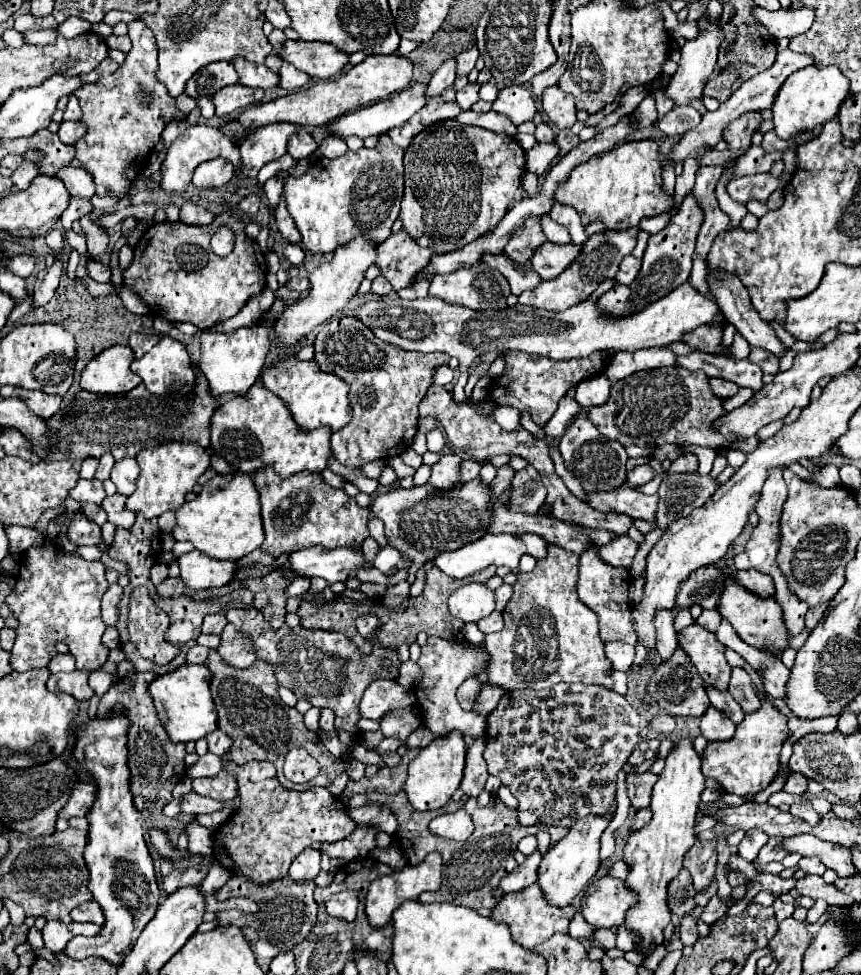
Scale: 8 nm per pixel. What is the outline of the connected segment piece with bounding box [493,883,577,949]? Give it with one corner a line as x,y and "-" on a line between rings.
533,883
531,887
525,887
519,893
507,893
503,897
503,901
497,903
497,907
493,911
493,919
507,923
511,927
513,939
523,947
533,949
535,945
547,941
555,933
569,933
569,921
573,919
575,913
577,913
577,909
573,905
567,905
567,907
549,905
547,899
543,899
541,887
537,883

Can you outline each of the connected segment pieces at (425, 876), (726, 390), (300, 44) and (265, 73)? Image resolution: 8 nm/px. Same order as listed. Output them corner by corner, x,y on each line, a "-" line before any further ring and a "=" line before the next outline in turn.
429,853
427,859
417,867
405,867
403,871
393,871
391,875
383,875
383,877
375,879
369,887
369,891
367,891
367,897
365,897
365,913
367,913
369,923
375,929
383,929
391,921
393,911
403,901
419,899
419,895
423,891
437,891
441,887
441,865
443,865
441,855
439,853
=
711,379
711,387
713,387
713,391
715,391
715,395
719,395
721,399
729,399
733,393
737,393
737,385
735,383
729,383
729,381
725,381
725,379
=
287,41
281,51
283,61
293,63
297,69
305,71
309,77
317,79
333,79
339,75
347,63
349,55
341,49
337,49
331,43
321,41
=
235,57
233,59
235,69
239,73
239,83
245,87
261,87
261,89
273,89
279,85
279,75
267,69
265,65
257,65
247,61
245,57

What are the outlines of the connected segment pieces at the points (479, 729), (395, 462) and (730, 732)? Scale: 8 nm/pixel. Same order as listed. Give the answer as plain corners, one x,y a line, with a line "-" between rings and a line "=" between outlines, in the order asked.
429,637
427,643
423,645
419,667
425,675
421,683
415,687
415,695
417,695
417,707
423,709
423,725
429,727
435,735
447,735
451,731
461,731
465,735
471,735
473,739
485,735
487,719
483,719
477,713
463,711
457,703
455,691
467,677
479,673
485,667
487,655
489,653
485,649
463,647
459,641
447,641
441,637
=
391,457
391,459
387,461
387,467
391,467
391,469
397,473
399,479
403,479
403,477
413,477
413,475
415,475
415,469
411,469
409,465
405,465
399,457
=
709,707
707,713
701,717
701,735
707,741
731,739
735,735
735,727
737,725
731,719
727,719
727,715
717,711
715,707

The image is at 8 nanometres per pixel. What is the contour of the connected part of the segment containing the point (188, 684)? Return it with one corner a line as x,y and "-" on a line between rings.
183,665
173,673
157,677
149,685
149,693
155,701
157,715
173,743
197,741
217,729
217,711
213,705
209,683
211,671
205,665

